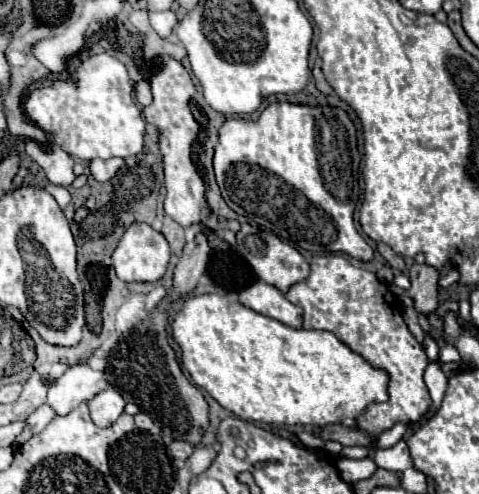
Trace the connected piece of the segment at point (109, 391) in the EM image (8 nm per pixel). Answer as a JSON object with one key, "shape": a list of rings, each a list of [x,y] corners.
{"shape":[[[106,388],[102,392],[98,392],[90,402],[88,402],[88,408],[90,408],[90,416],[94,420],[96,426],[110,426],[122,412],[124,412],[124,398],[122,394],[116,390],[116,388]]]}

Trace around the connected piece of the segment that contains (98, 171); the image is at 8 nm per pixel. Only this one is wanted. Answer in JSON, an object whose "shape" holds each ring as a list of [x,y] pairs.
{"shape":[[[94,158],[90,162],[90,174],[94,176],[94,180],[98,182],[108,182],[110,178],[116,176],[116,172],[124,166],[124,160],[122,158],[108,158],[108,160],[102,160],[102,158]]]}

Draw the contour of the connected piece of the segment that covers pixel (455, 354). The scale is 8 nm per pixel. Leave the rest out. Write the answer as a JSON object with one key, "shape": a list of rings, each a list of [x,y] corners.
{"shape":[[[442,346],[438,358],[440,358],[442,362],[460,362],[460,360],[462,360],[460,352],[456,350],[456,346]]]}

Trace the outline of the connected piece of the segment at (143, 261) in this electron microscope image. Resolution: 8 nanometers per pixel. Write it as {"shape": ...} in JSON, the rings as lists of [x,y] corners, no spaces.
{"shape":[[[132,224],[112,254],[112,266],[118,278],[124,282],[158,282],[166,272],[168,260],[170,248],[166,238],[160,232],[152,230],[148,224]]]}

